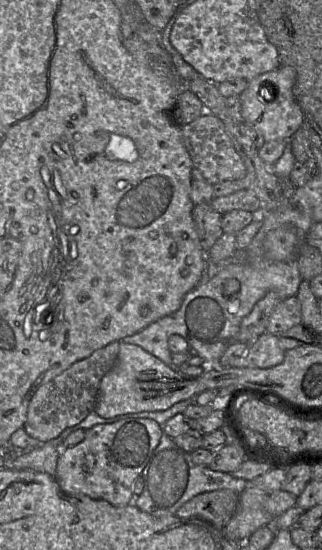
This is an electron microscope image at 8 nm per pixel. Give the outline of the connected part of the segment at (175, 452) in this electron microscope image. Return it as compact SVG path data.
M165 433L141 475L144 478L144 489L135 497L133 503L140 510L155 517L175 515L182 505L200 493L229 489L240 494L247 485L247 480L234 477L231 473L196 464L191 454L179 447L173 438Z

